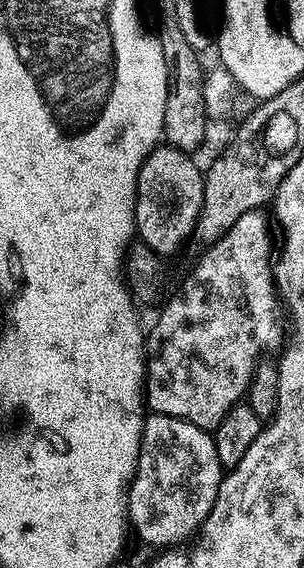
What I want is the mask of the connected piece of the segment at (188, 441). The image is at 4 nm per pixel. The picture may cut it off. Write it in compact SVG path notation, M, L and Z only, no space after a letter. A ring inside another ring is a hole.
M147 413L142 424L138 466L128 487L128 522L150 546L174 548L185 538L193 539L212 512L224 467L216 456L216 444L196 424L163 414Z

